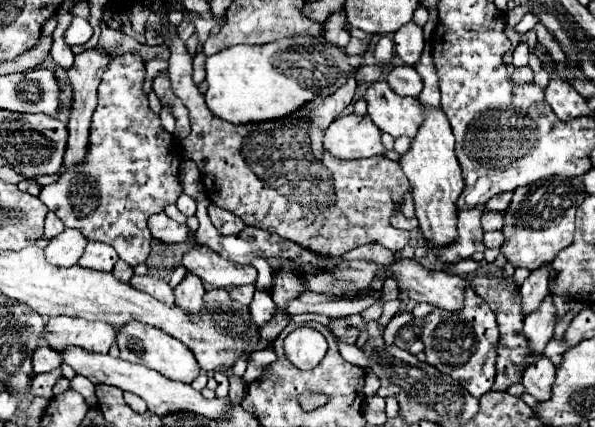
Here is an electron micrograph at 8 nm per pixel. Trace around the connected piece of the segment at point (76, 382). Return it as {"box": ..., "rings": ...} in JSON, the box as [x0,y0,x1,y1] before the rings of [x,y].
{"box":[71,376,97,406],"rings":[[[75,376],[71,380],[71,388],[77,390],[79,394],[83,394],[83,398],[87,400],[89,406],[97,406],[97,396],[95,396],[95,384],[83,376]]]}

